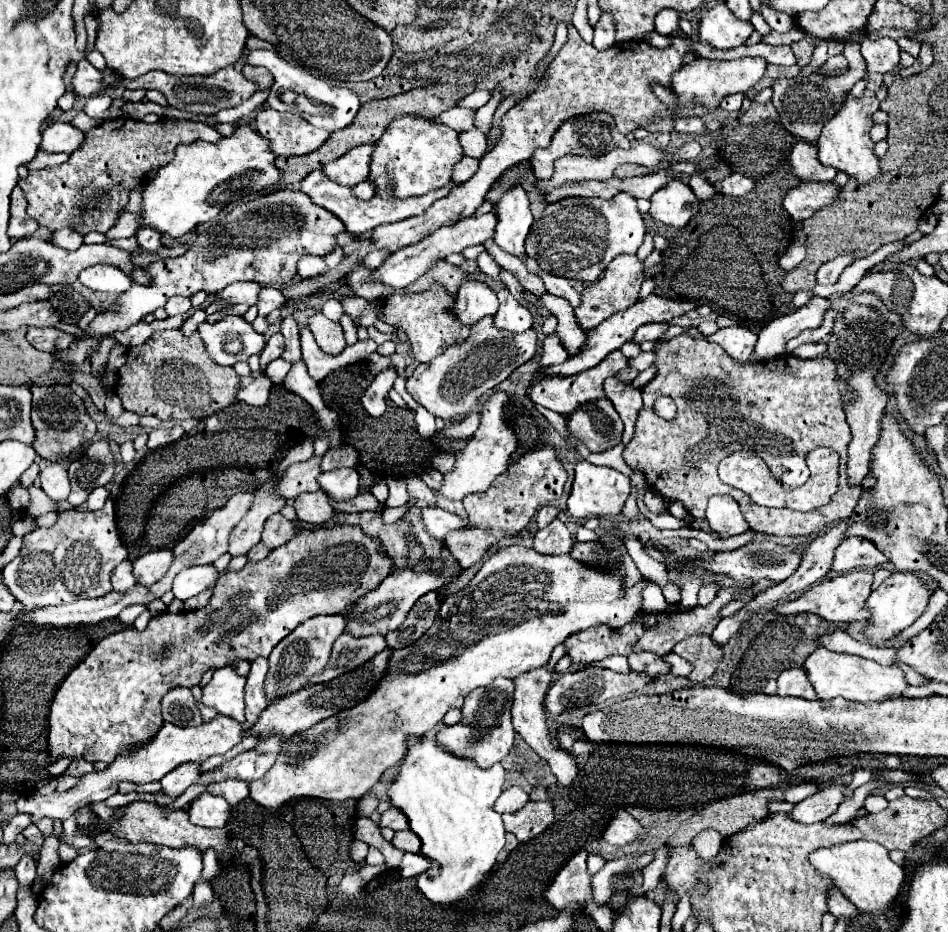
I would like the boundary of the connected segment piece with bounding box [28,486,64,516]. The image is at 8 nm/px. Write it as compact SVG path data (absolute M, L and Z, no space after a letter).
M30 486L30 494L32 494L32 510L28 510L32 516L42 516L46 512L64 512L64 506L60 506L58 502L50 500L38 486Z

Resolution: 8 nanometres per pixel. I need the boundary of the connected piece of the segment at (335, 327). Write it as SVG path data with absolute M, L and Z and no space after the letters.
M314 312L314 316L310 318L310 330L314 334L316 344L326 354L340 354L346 348L342 326L338 322L328 320L322 312Z

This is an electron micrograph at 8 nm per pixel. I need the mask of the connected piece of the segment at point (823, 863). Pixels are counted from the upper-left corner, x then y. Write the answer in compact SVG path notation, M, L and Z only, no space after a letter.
M856 840L838 844L834 848L820 848L810 854L812 866L830 876L834 880L834 886L860 910L868 914L886 914L894 908L894 902L900 894L904 870L896 862L892 862L888 850L876 842L868 840Z

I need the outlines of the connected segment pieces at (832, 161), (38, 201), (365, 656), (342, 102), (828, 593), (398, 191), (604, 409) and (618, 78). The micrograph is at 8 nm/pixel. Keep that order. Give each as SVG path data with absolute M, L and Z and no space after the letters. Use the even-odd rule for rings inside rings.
M864 92L860 100L846 96L846 102L842 110L824 124L822 134L818 138L818 158L820 164L832 166L838 172L846 172L850 178L854 178L860 186L870 184L880 176L878 156L874 154L874 142L870 140L870 128L872 128L872 114L880 108L880 102L876 100L874 92Z
M122 116L118 120L108 120L108 122L102 122L100 126L92 128L86 134L84 148L70 154L70 158L64 164L52 166L52 168L42 168L42 170L32 170L32 172L28 172L28 176L24 180L18 182L18 186L24 190L24 196L28 200L28 216L36 218L36 222L40 226L46 226L50 230L68 226L68 228L80 232L82 236L86 236L92 230L108 232L114 226L114 220L126 210L128 194L136 186L146 182L150 170L162 168L168 162L172 162L172 156L174 156L174 150L178 144L192 144L196 140L214 144L220 138L222 138L222 134L214 126L208 126L202 122L166 118L166 120L158 120L154 124L146 124L142 120L132 120L132 118Z
M350 634L338 636L332 648L332 656L328 660L328 668L320 674L316 674L312 680L308 680L308 686L312 684L322 684L328 682L336 676L342 676L360 664L368 662L372 656L376 656L382 648L386 648L384 636L364 636L364 638L354 638Z
M248 50L244 64L262 66L262 68L270 70L272 76L276 78L276 82L270 90L270 98L266 100L274 110L298 114L304 120L308 120L310 124L314 124L316 128L322 128L328 132L336 132L340 128L346 128L348 124L352 124L352 120L360 108L360 100L358 100L356 92L352 92L350 88L344 88L344 86L332 86L326 80L312 76L310 72L280 58L274 50ZM300 96L306 96L310 100L308 108L300 108Z
M850 570L848 574L836 576L832 580L824 580L816 586L812 586L808 592L804 592L796 600L786 600L778 604L776 612L778 614L802 614L802 612L812 612L822 616L824 620L830 622L862 622L864 616L868 616L868 610L864 608L866 598L870 596L870 584L872 584L872 572L870 570Z
M402 116L394 120L376 142L370 164L370 180L374 182L374 192L378 196L422 196L442 188L450 180L452 168L458 160L462 160L458 132L444 124L434 124L432 120Z
M596 400L572 412L568 432L586 444L590 452L604 452L620 444L624 424L610 400Z
M568 26L568 40L550 64L548 78L538 92L512 106L502 116L502 136L498 140L498 146L484 154L478 172L468 182L456 186L448 196L436 200L422 216L374 228L370 240L376 244L378 250L396 252L408 244L414 244L416 240L422 240L424 236L430 236L432 232L436 232L436 228L450 226L466 216L472 216L476 208L484 202L486 192L498 180L498 176L510 166L526 162L536 148L546 148L556 128L560 128L560 124L572 116L598 110L608 112L614 116L616 126L622 134L634 132L636 128L640 128L640 122L652 120L654 116L670 116L666 106L654 96L650 82L658 80L666 88L670 88L670 76L682 66L682 58L686 52L688 44L682 38L672 38L672 46L664 50L656 50L642 40L632 40L628 44L622 42L600 52L592 44L586 44L574 26Z

